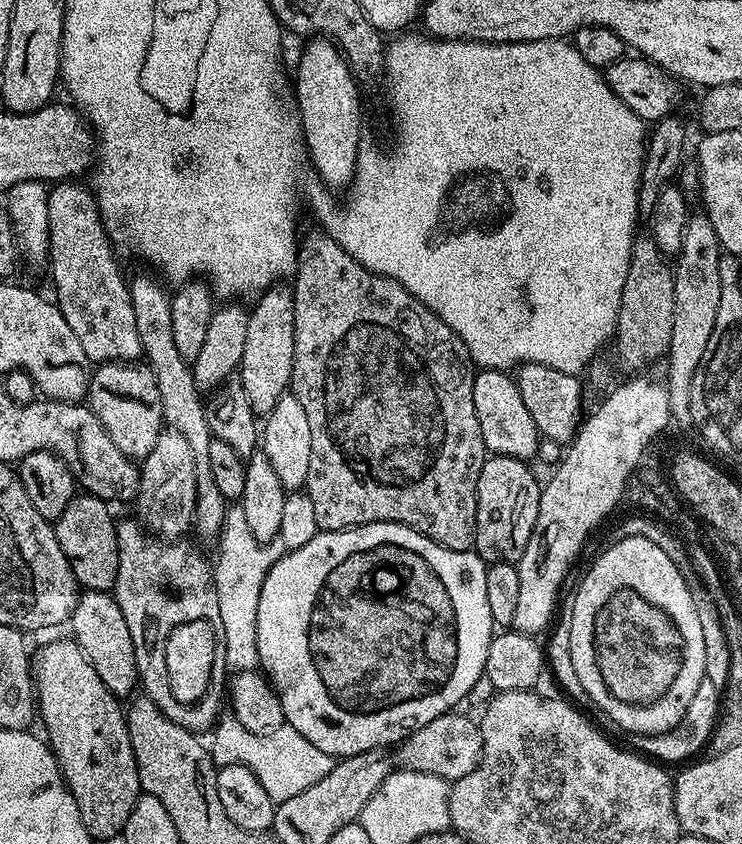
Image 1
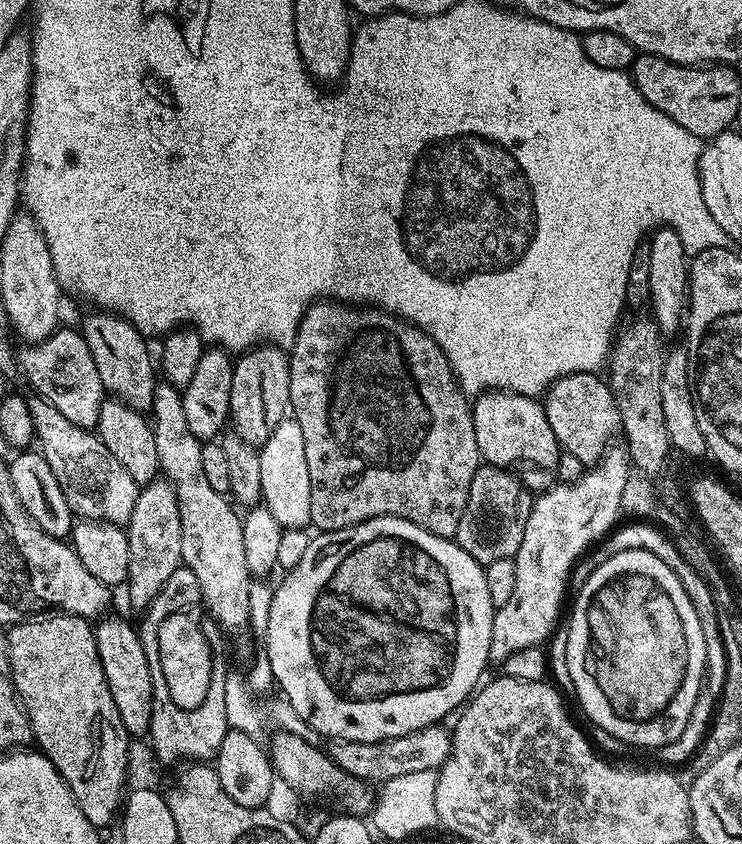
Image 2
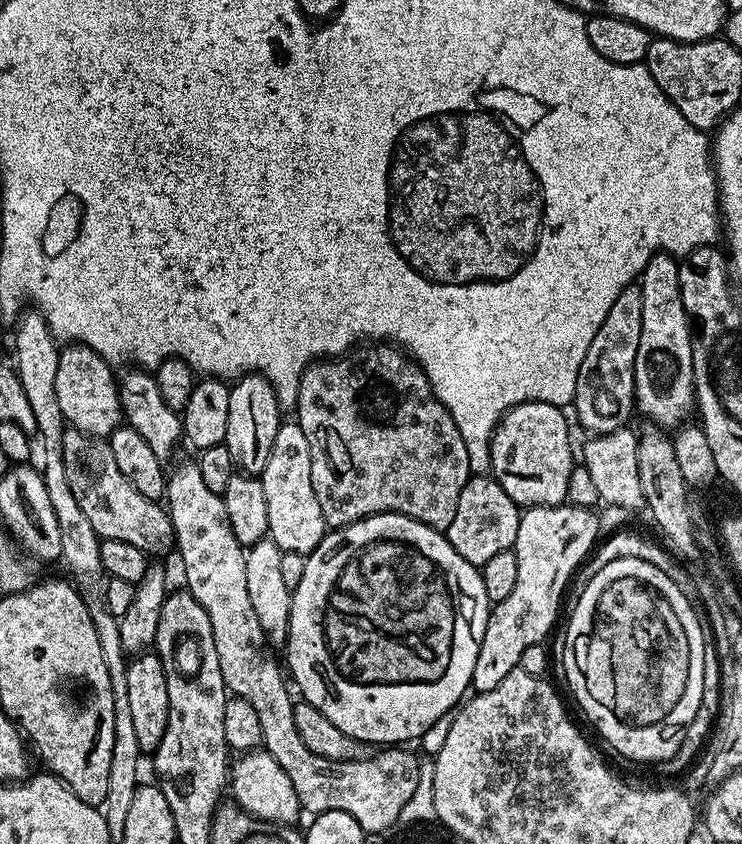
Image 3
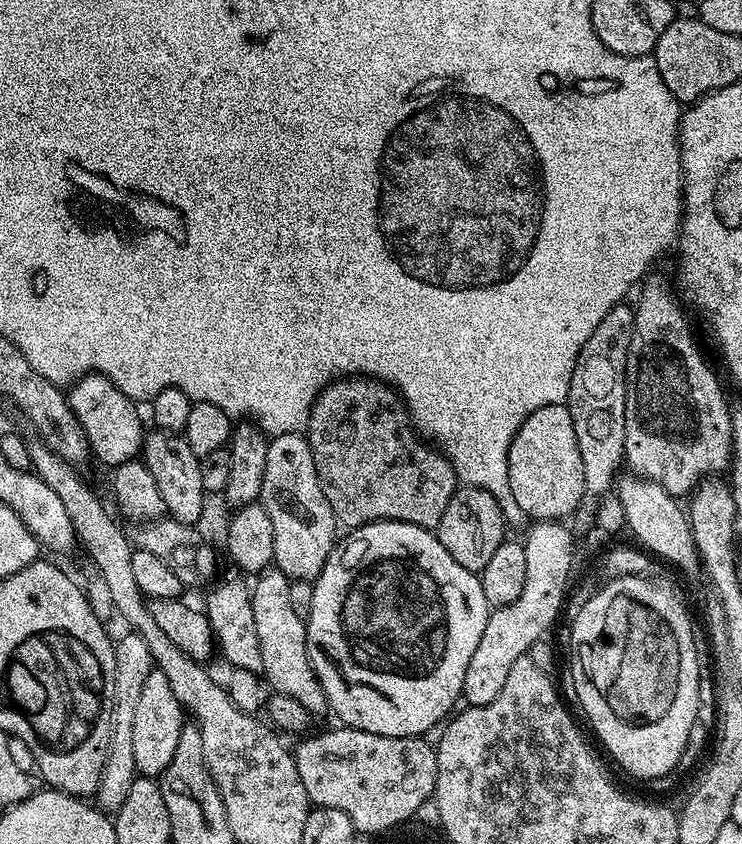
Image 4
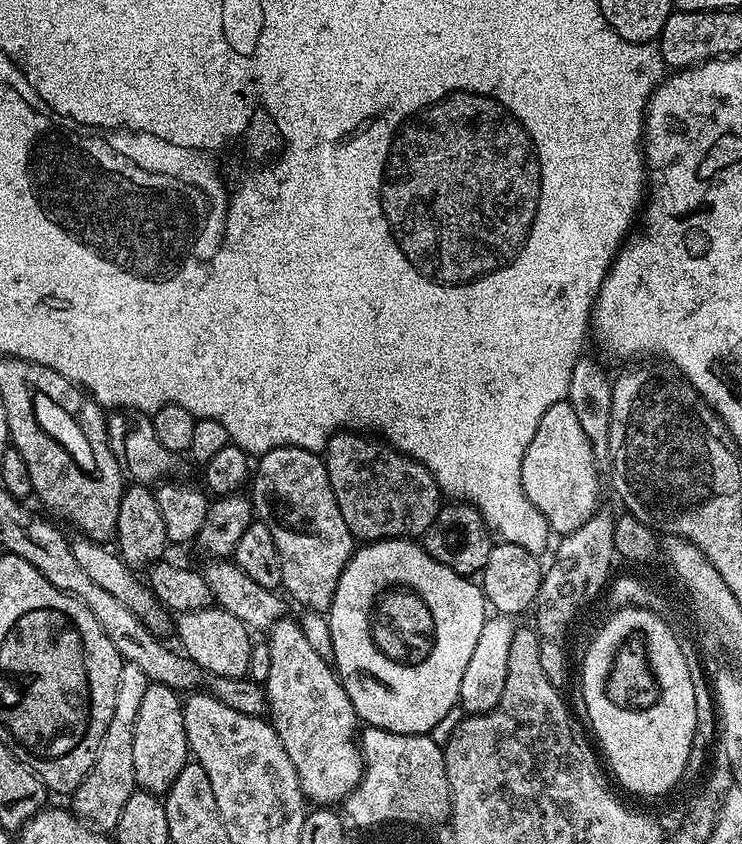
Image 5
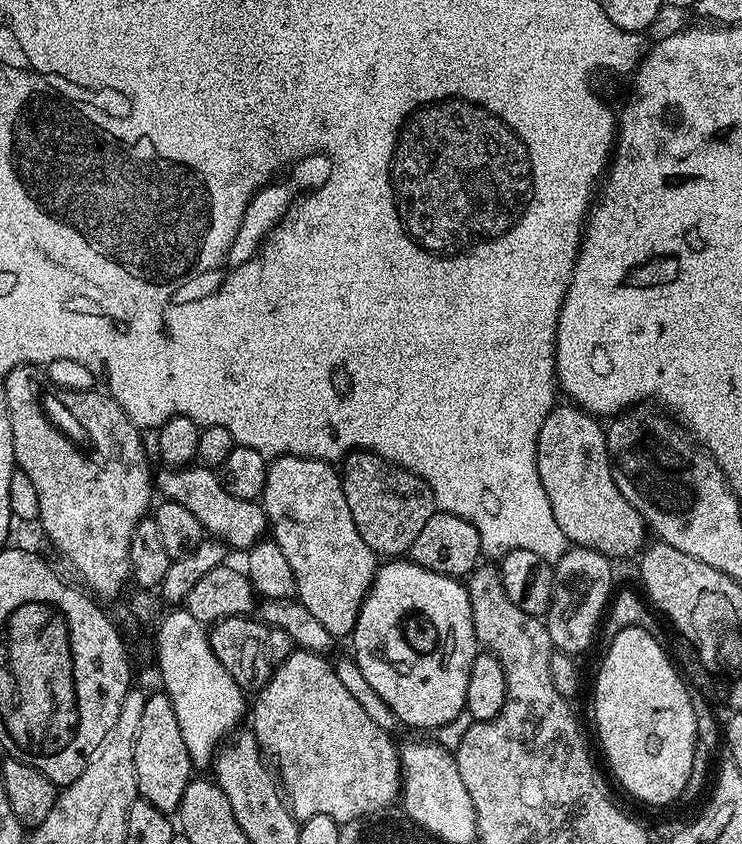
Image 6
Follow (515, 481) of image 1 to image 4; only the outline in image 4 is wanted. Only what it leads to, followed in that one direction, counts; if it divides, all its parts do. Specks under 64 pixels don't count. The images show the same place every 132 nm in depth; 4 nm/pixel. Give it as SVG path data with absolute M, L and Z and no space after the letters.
M457 487L456 492L450 498L450 506L442 514L442 522L434 529L438 542L446 546L450 558L458 562L458 566L466 566L466 570L480 573L490 562L490 557L498 546L506 539L506 521L494 494L490 494L481 488Z

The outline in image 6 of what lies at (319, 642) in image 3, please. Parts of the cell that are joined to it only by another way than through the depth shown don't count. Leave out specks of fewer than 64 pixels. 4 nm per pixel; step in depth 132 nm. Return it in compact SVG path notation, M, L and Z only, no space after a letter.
M392 558L381 563L377 567L376 576L372 580L371 586L368 587L366 598L361 602L360 613L357 616L356 624L353 626L350 642L352 642L351 658L355 660L358 669L362 670L363 677L370 682L371 689L378 694L378 698L382 698L383 702L386 702L386 706L393 711L401 725L409 724L412 728L435 730L446 726L446 722L458 718L458 714L465 711L466 686L470 683L470 666L474 666L474 658L478 655L478 645L474 634L468 590L457 577L434 574L434 570L426 570L422 566L413 564L408 558Z

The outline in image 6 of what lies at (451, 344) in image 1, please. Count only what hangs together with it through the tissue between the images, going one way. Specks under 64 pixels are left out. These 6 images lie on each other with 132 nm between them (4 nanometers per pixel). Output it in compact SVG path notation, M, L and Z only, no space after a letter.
M357 450L348 453L342 461L342 479L346 503L350 505L350 518L354 518L358 534L362 534L362 542L366 542L366 546L370 546L377 557L400 558L411 553L414 538L418 538L422 526L426 526L426 522L430 522L430 518L438 511L434 494L425 480L384 460L377 452Z

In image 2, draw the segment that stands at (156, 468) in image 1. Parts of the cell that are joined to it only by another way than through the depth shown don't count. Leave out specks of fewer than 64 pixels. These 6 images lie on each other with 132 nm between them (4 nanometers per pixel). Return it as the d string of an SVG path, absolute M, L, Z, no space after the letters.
M157 478L143 485L134 506L134 514L126 525L130 542L130 570L126 581L128 600L139 610L146 610L158 598L162 586L170 582L170 574L183 565L182 524L178 518L178 498L167 479Z

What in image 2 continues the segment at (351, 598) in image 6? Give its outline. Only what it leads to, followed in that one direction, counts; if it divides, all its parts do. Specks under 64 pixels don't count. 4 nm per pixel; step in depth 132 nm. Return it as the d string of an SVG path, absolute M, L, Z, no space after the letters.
M285 418L274 434L258 450L262 466L262 504L274 514L280 527L307 529L310 518L310 470L306 470L306 441L302 439L302 426L295 418Z

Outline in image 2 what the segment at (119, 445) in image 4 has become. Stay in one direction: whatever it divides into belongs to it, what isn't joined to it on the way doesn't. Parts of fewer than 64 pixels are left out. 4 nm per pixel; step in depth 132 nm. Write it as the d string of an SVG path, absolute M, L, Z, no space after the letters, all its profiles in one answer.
M61 326L41 344L25 347L18 356L18 368L39 395L48 399L74 426L92 430L99 425L100 411L106 399L102 378L98 378L98 366L94 366L94 354L86 346L83 335L67 326Z

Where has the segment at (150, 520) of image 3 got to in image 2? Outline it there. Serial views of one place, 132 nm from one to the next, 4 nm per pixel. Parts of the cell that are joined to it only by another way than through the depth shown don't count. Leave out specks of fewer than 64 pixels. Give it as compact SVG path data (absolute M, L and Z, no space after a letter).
M32 394L27 397L30 414L34 418L36 440L41 456L50 462L50 470L54 470L54 478L58 478L58 486L62 486L62 494L66 494L66 502L70 506L73 517L80 520L97 520L103 524L127 525L128 519L134 514L134 506L140 497L141 485L130 478L130 474L118 463L118 458L106 450L106 442L102 442L95 431L74 426L66 414L62 414L47 398Z

